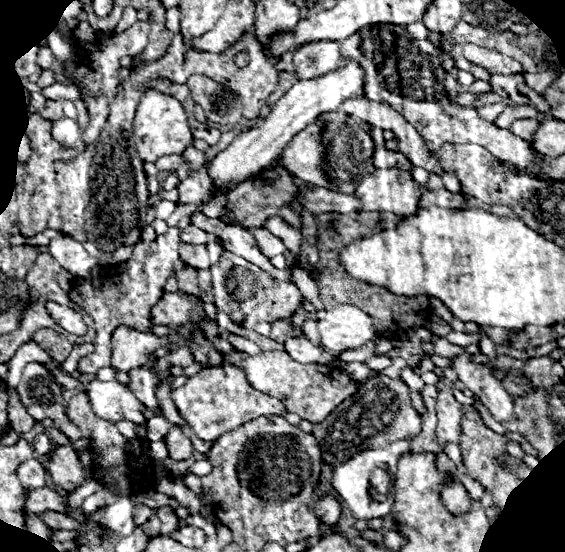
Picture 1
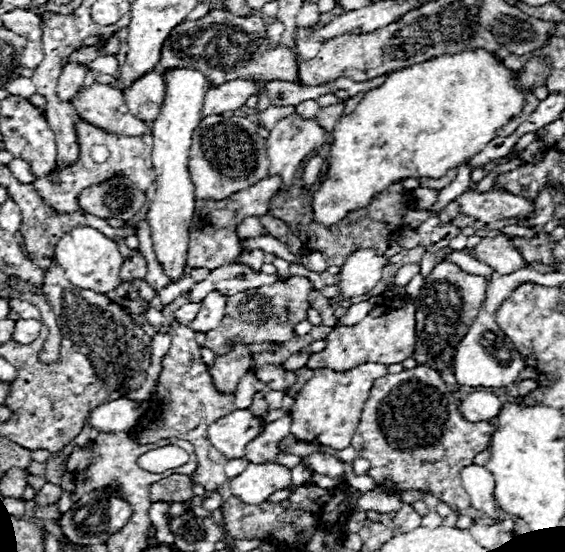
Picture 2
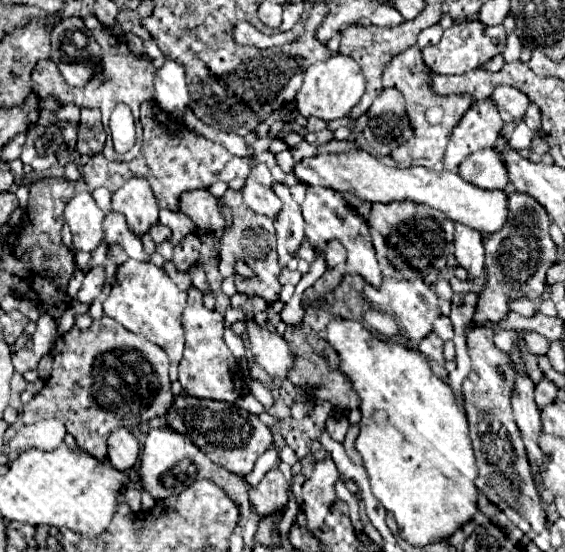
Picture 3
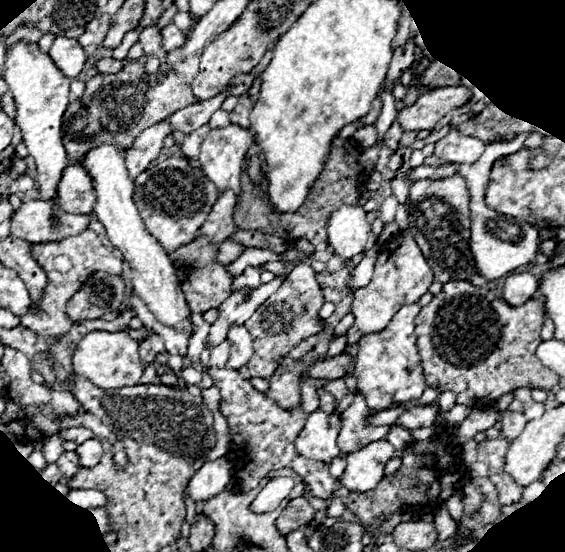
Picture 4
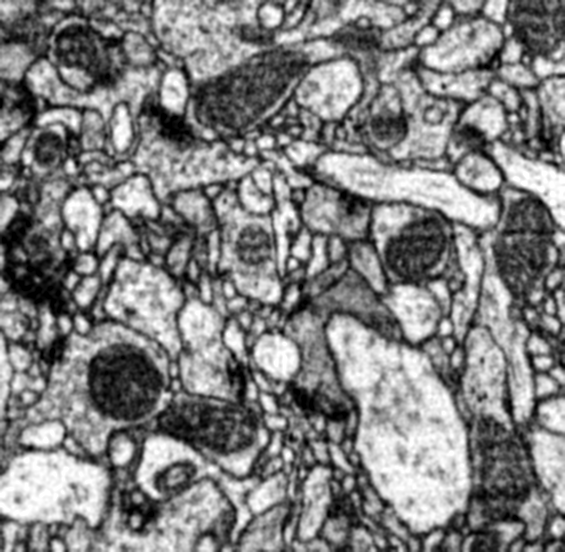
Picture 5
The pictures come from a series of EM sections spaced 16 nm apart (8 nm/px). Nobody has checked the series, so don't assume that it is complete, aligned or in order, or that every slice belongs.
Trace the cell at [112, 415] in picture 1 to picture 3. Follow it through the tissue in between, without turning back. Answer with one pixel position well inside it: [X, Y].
[86, 221]

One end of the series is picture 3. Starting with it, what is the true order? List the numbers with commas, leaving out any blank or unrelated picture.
3, 2, 4, 5, 1

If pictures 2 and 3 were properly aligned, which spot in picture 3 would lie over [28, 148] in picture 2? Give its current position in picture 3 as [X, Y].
[450, 46]

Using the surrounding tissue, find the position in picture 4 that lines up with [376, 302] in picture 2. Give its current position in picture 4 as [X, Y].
[376, 251]

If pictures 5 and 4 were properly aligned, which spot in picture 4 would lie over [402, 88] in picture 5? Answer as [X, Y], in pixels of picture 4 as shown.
[62, 305]

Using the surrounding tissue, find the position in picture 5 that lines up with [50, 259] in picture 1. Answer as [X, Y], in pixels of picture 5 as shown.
[158, 79]

